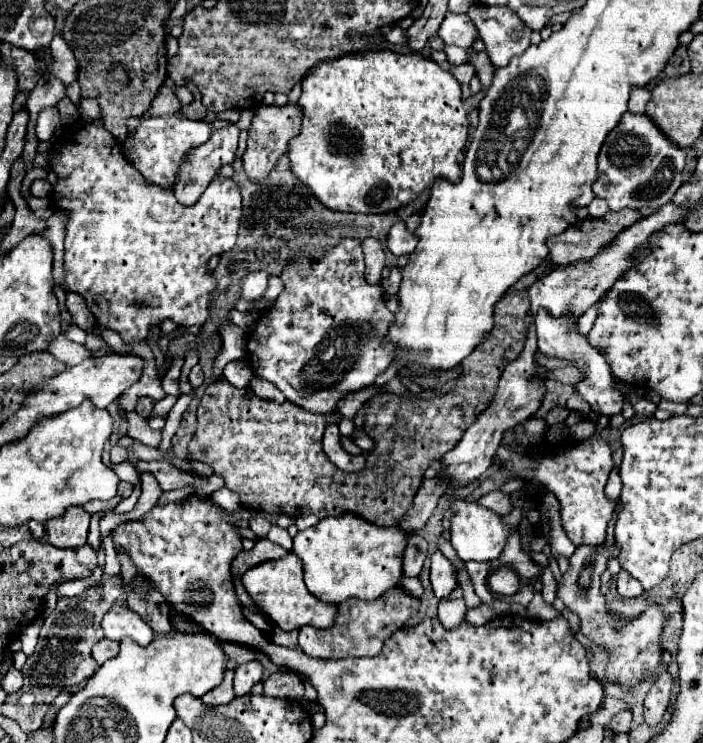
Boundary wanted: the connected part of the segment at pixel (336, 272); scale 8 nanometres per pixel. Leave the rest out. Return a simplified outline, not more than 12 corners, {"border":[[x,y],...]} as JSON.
{"border":[[359,240],[291,262],[253,372],[311,414],[391,364]]}

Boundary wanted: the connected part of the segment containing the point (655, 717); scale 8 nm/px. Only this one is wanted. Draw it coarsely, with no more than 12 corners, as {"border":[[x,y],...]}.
{"border":[[661,672],[645,696],[645,722],[657,726],[669,706],[671,676]]}

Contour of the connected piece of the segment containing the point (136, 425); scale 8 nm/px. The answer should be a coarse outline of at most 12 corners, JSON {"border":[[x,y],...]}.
{"border":[[128,412],[127,435],[151,448],[161,432],[146,427],[144,418]]}

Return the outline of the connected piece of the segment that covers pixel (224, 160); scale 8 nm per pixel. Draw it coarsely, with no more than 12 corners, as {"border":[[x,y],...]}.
{"border":[[235,124],[187,154],[173,188],[193,206],[223,164],[233,164]]}

